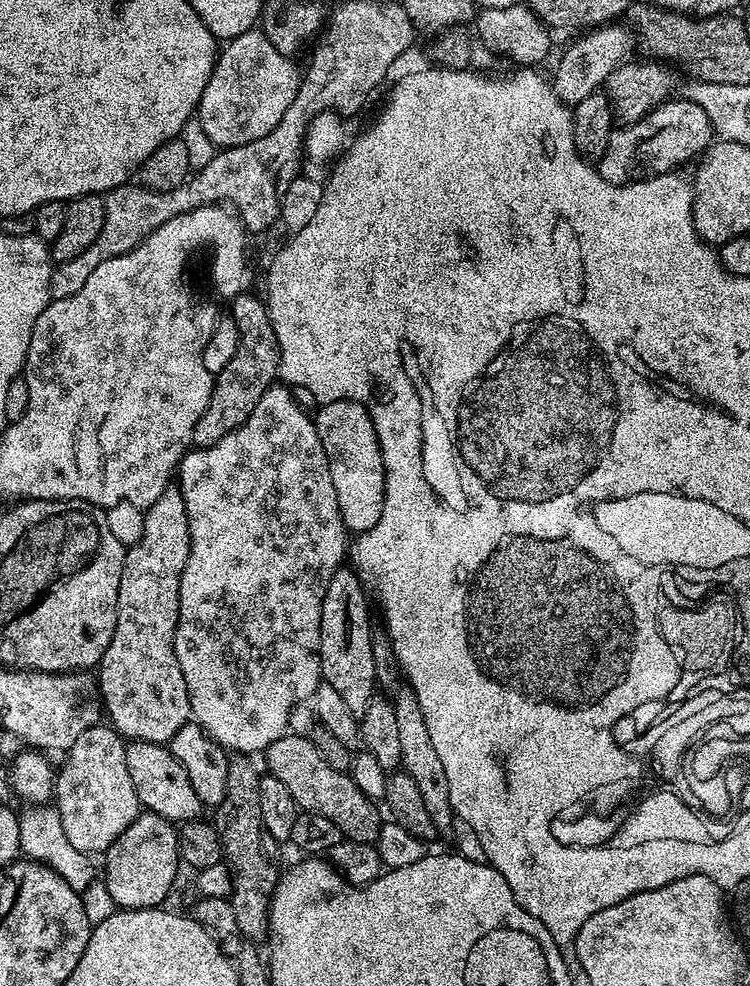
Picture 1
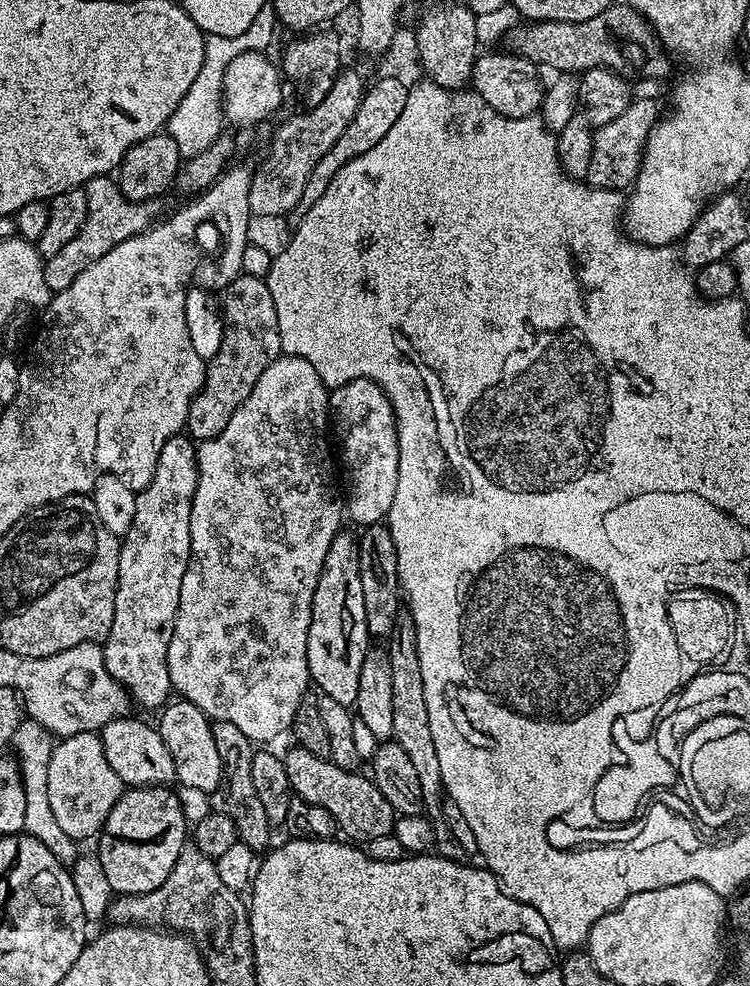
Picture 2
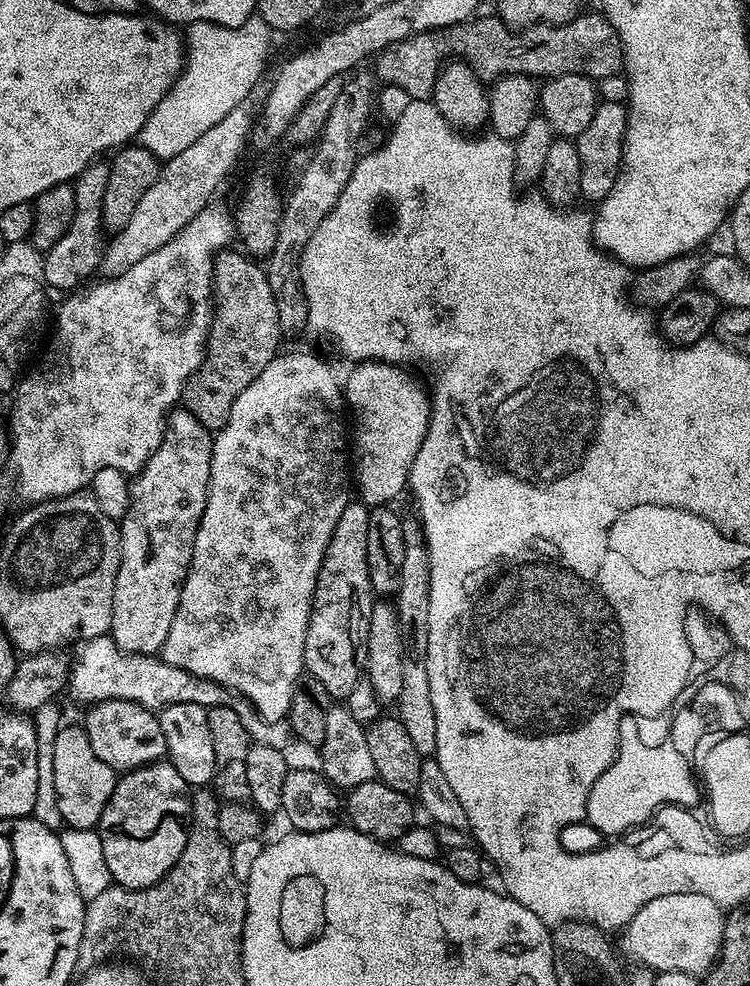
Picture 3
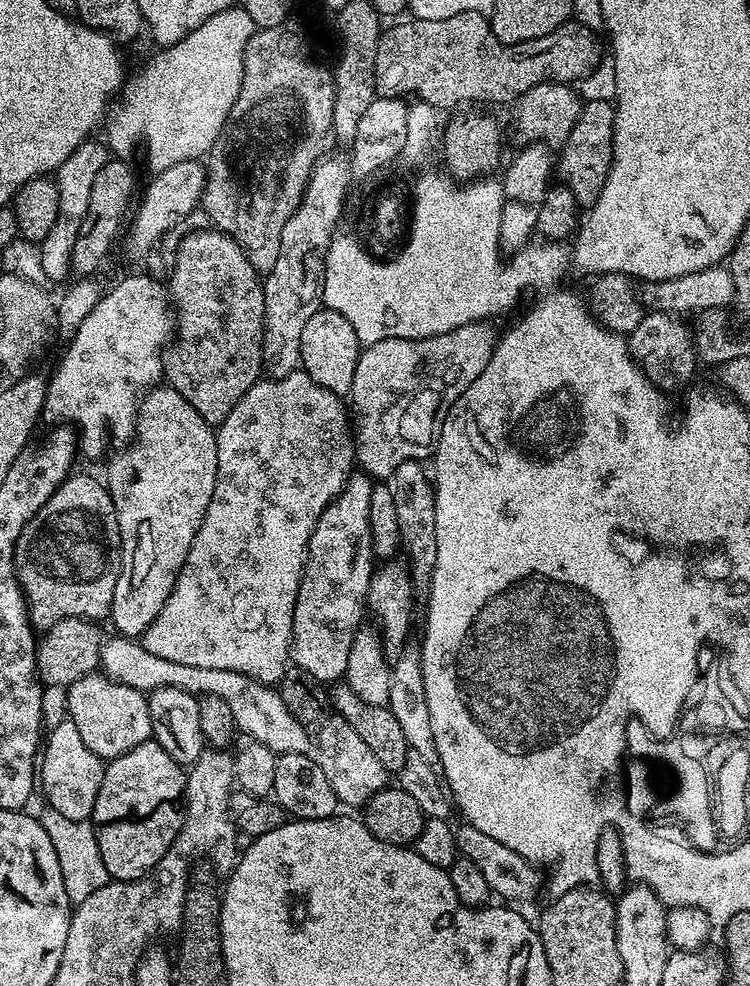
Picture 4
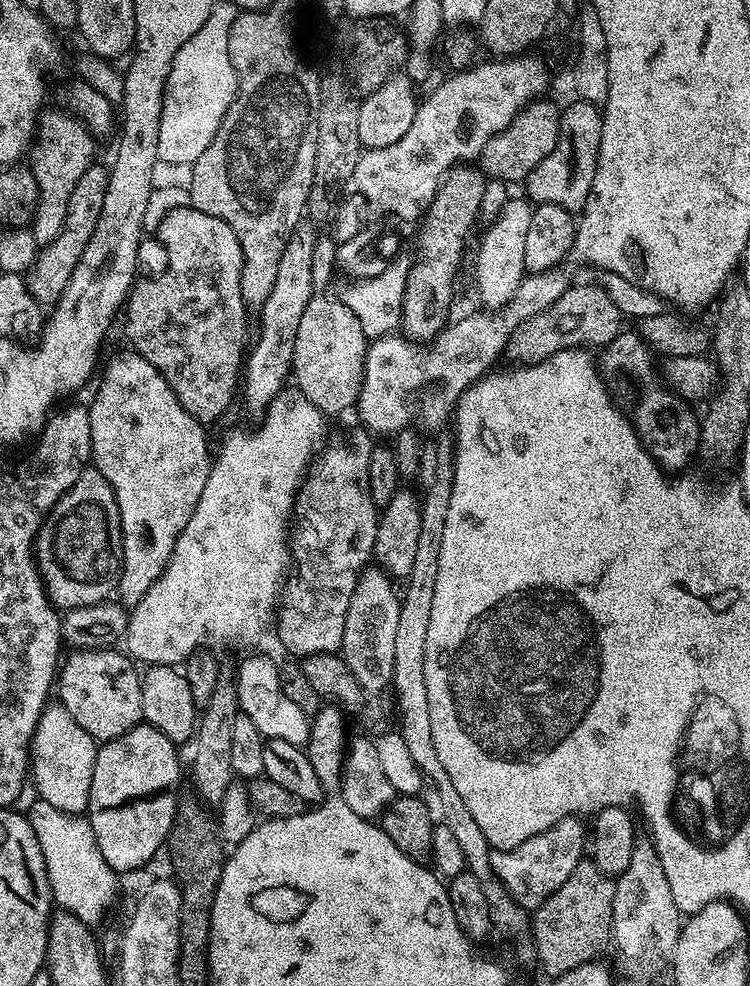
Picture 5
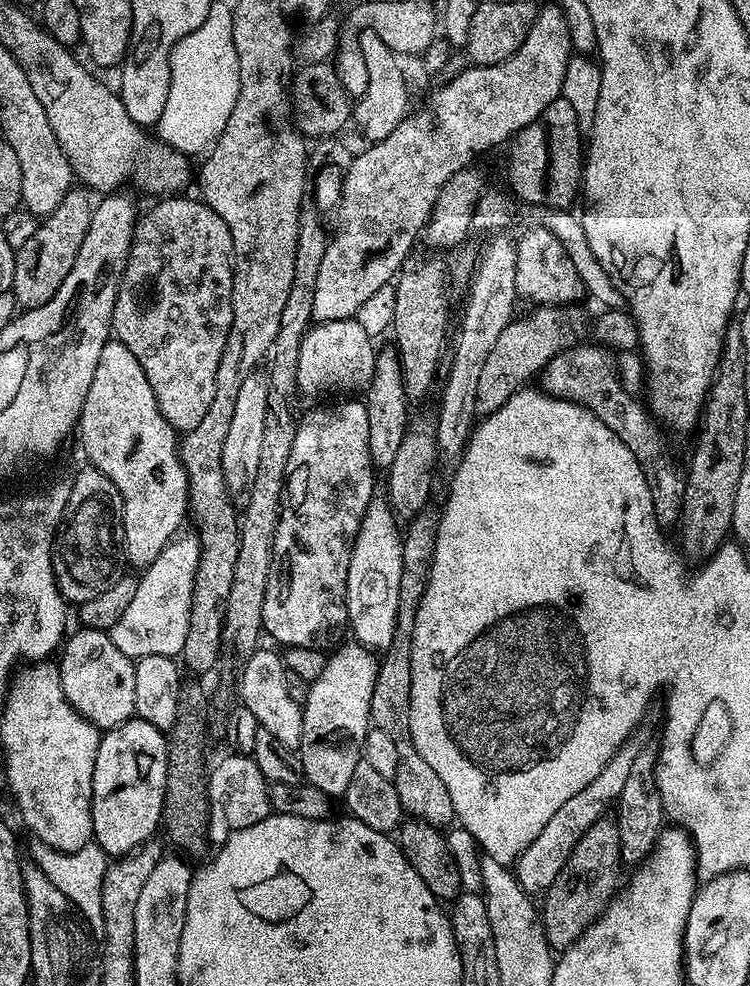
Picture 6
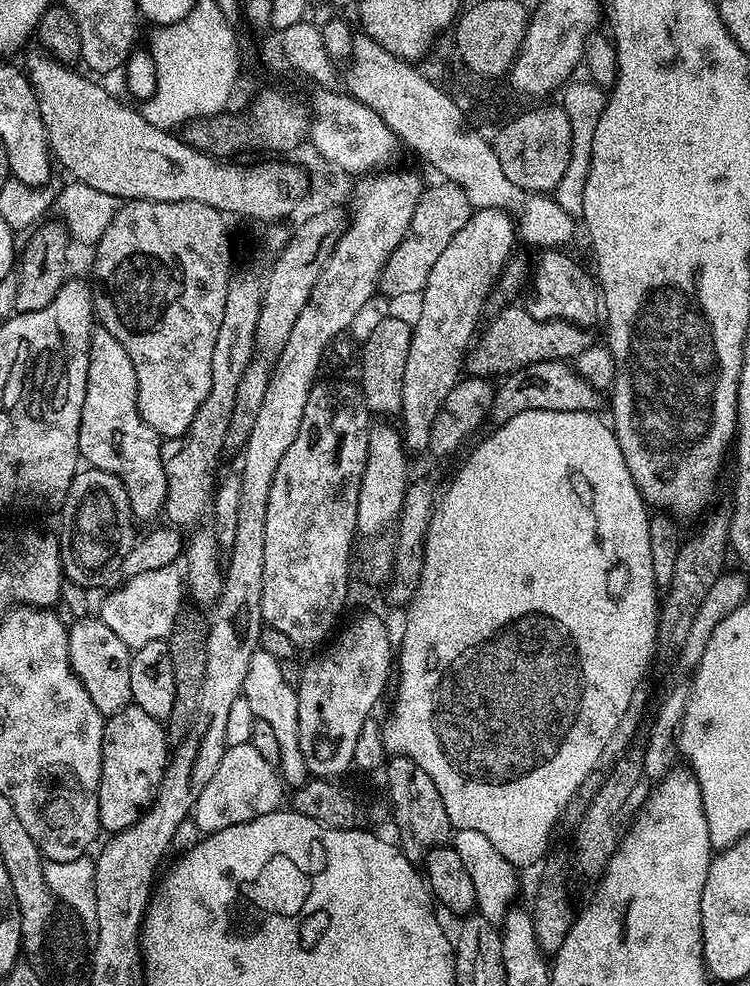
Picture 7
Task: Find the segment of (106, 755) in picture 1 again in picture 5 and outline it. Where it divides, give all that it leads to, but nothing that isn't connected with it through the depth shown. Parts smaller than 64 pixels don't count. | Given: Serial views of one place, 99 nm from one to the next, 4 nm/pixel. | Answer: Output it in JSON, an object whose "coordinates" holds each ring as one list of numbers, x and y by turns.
{"coordinates":[[59,702,49,703,38,718,38,726,32,735,30,780,31,783,36,783,35,795,62,812,69,814,87,813,97,747,97,741,93,740,90,734,86,734,86,730,82,730,82,726,78,726,78,722,74,722,74,718,70,718,70,710,66,710,64,705]]}

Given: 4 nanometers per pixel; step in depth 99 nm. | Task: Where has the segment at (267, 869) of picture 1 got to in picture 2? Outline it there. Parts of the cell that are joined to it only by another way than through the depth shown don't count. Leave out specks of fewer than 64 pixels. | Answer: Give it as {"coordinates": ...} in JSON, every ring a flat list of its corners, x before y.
{"coordinates":[[218,720,211,727,214,746,218,746,218,758,222,758,224,767,224,776,210,794,211,811,226,814,226,818,230,818,236,823,239,839,253,850,259,850,268,840,270,825,262,810,262,802,258,802,258,796,254,794,254,782,250,779,250,762,254,751,253,741,248,740,246,734,242,734,242,730,238,730,238,726,233,726,230,722]]}

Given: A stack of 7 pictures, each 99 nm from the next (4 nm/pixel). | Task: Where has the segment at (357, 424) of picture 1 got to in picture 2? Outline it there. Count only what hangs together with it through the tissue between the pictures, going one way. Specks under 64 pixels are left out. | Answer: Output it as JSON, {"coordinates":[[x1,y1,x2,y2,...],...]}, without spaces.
{"coordinates":[[351,380,346,382,342,386,331,389,328,397,328,406,330,409,330,420,334,425,334,436,340,439,340,460,338,456,338,464,344,467,344,476,342,472,342,480,348,483,348,492,346,488,346,516,353,520,356,524,361,526,367,526,369,524,381,523,387,517,390,506,394,502,394,494,396,493,396,487,398,486,398,454,400,453,400,447,398,446,398,416,393,409,393,405,388,401,388,395,384,392,380,385,373,382,373,380]]}

